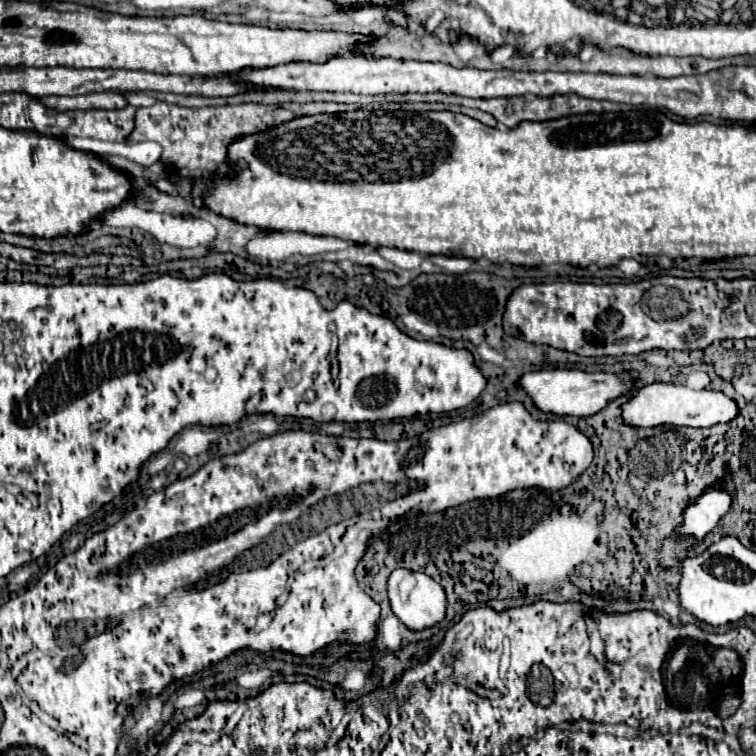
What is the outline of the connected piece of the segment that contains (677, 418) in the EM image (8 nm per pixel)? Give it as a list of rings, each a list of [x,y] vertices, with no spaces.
[[[653,383],[635,393],[629,403],[623,405],[623,421],[633,427],[657,427],[657,425],[687,425],[687,427],[713,427],[717,423],[729,423],[739,415],[739,407],[721,391],[701,389],[693,391],[685,385]]]

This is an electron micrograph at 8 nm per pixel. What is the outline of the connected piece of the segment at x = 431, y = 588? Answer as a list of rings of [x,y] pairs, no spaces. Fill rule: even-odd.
[[[395,569],[391,573],[389,601],[391,601],[393,613],[411,631],[423,631],[423,629],[435,627],[437,623],[445,619],[445,611],[447,611],[447,597],[445,597],[443,587],[437,581],[433,581],[429,575],[407,571],[407,569]]]

